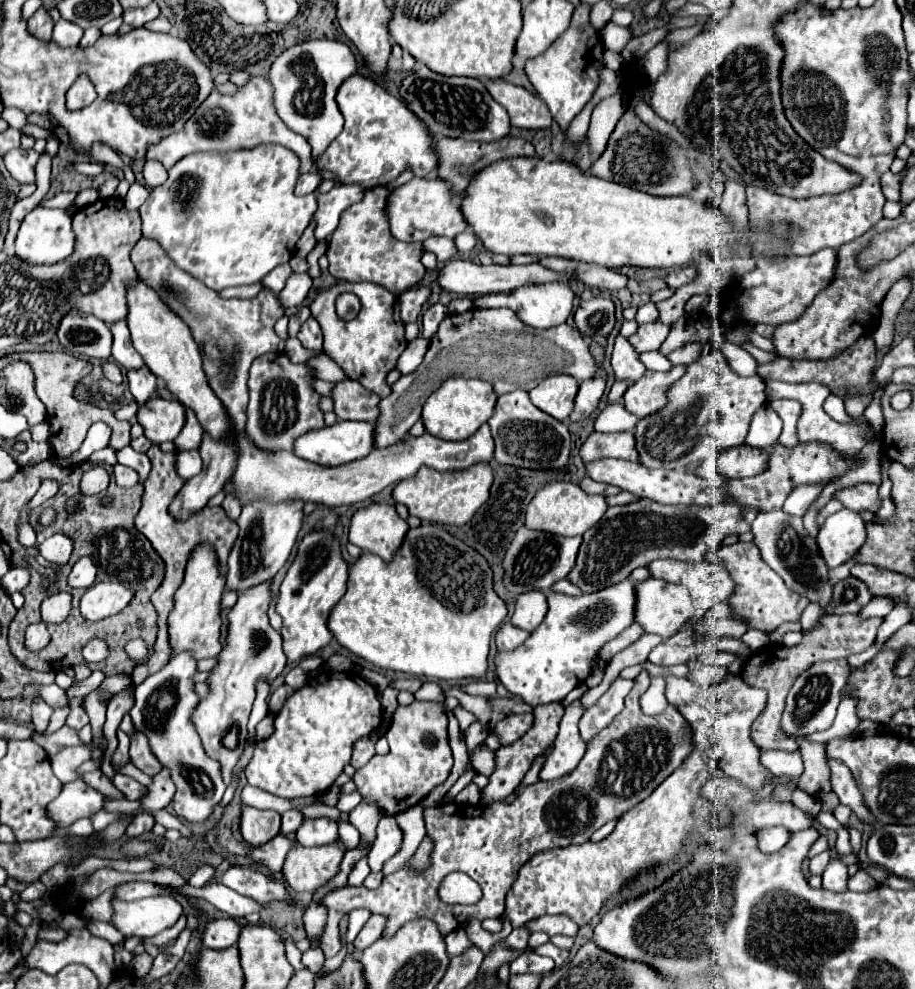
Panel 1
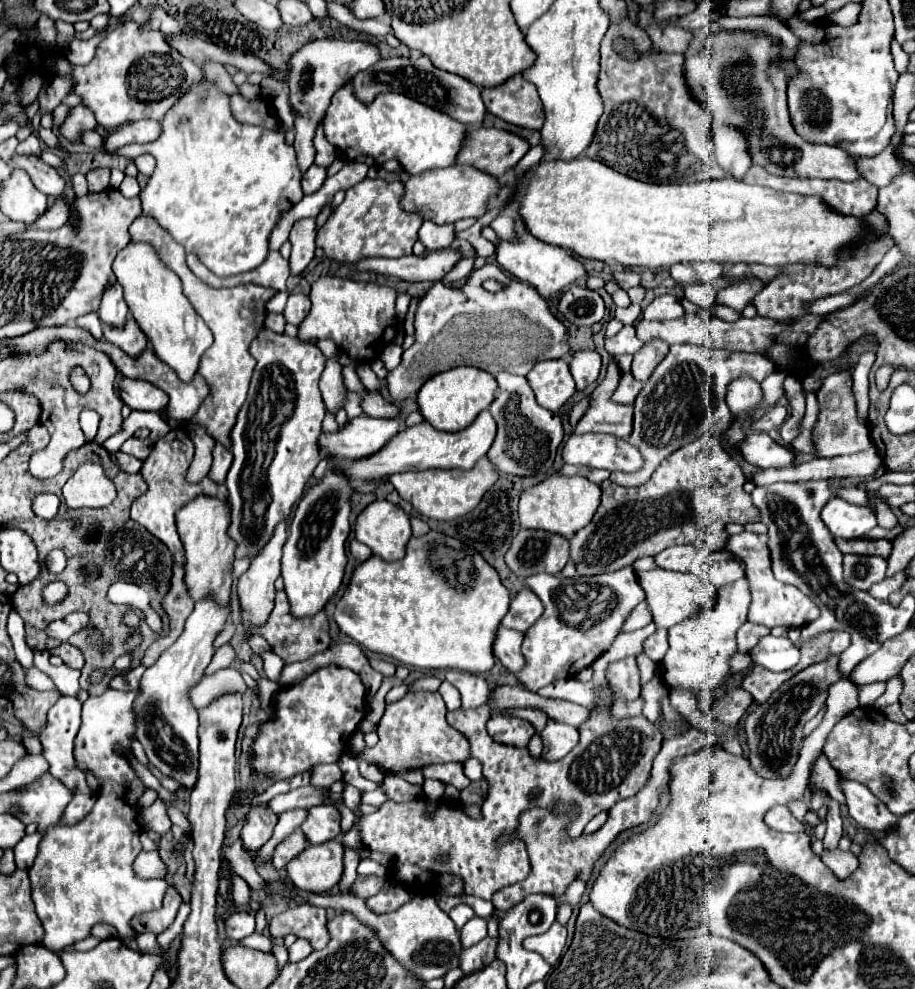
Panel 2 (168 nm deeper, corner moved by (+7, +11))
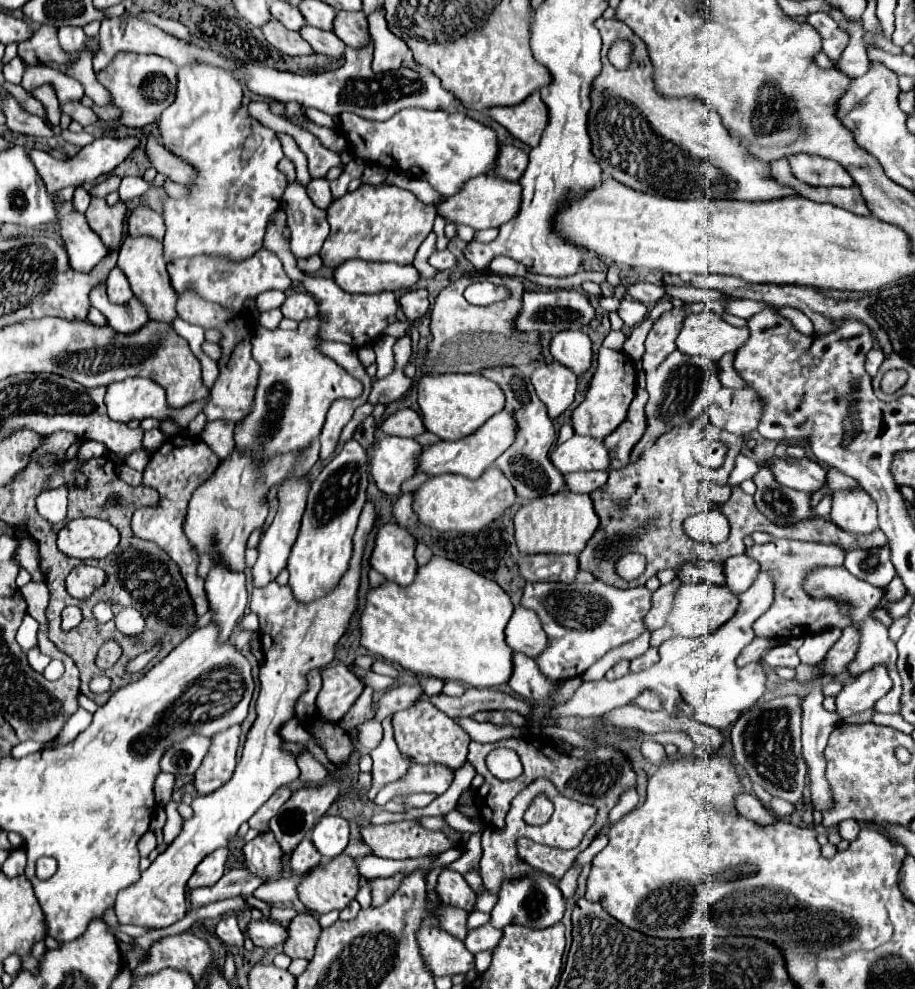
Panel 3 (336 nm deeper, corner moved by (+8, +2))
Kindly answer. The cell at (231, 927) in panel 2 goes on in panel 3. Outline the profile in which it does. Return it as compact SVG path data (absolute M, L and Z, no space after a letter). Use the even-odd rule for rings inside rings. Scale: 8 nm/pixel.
M266 919L266 921L252 921L248 925L248 937L254 941L254 945L258 947L264 947L264 949L270 949L270 947L276 947L280 943L286 941L286 935L288 935L288 929Z

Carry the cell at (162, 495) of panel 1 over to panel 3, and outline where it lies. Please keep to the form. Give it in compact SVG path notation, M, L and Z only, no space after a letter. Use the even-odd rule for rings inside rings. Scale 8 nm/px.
M174 435L166 439L166 443L150 457L150 463L144 471L144 485L154 487L160 493L160 501L156 507L142 507L132 517L132 531L136 537L154 541L160 549L164 549L180 567L180 573L188 585L188 591L192 595L194 607L198 615L208 613L206 603L206 591L204 591L204 579L198 575L198 553L194 551L192 543L188 543L184 535L184 517L188 499L192 497L194 489L198 489L218 467L218 457L206 443L202 443L200 437L186 437L186 435Z

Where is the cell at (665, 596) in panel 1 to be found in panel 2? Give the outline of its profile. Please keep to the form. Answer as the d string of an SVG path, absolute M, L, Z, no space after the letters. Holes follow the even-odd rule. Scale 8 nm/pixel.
M647 570L647 572L637 572L639 586L643 586L645 600L649 604L653 622L657 628L671 628L679 624L681 620L697 614L701 608L711 608L715 602L715 586L707 580L701 580L695 574L683 574L683 572L669 572L669 570Z

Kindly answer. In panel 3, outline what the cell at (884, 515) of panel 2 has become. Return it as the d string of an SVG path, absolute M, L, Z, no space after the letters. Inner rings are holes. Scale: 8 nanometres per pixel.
M835 468L827 473L826 484L832 492L859 487L859 483L855 479L841 473Z

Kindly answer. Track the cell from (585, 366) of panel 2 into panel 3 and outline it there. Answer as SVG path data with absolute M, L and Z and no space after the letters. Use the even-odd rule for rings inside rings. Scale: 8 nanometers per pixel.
M562 331L550 341L550 353L558 363L564 363L576 375L582 375L592 361L590 337L582 331Z

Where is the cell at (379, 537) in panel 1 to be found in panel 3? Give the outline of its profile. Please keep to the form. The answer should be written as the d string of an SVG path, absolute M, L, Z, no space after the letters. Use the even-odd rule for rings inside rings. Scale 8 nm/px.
M388 523L380 527L376 535L376 547L370 563L380 575L384 575L386 581L406 587L414 581L418 569L414 549L416 539L400 525Z

